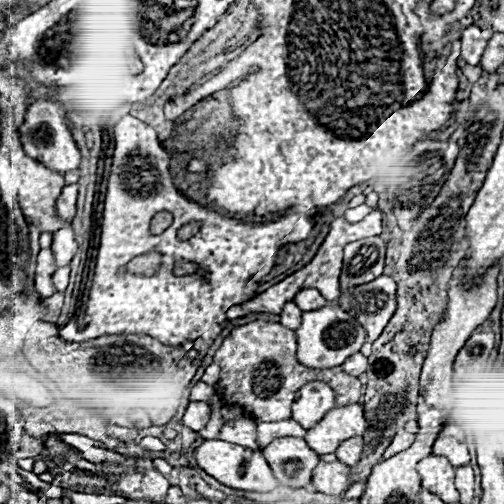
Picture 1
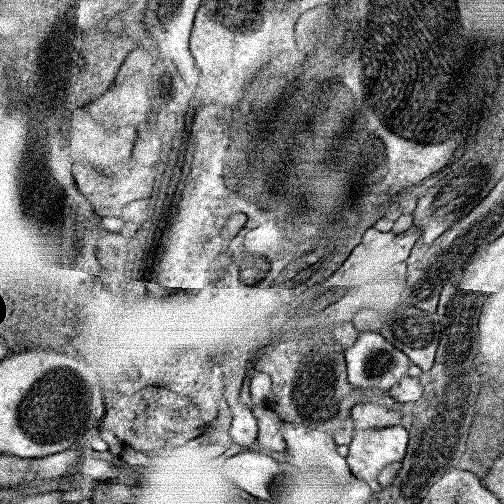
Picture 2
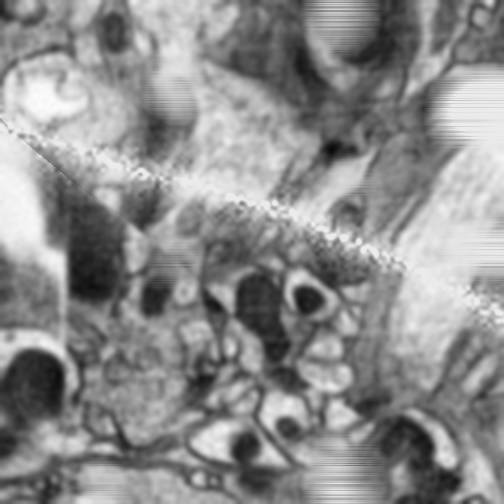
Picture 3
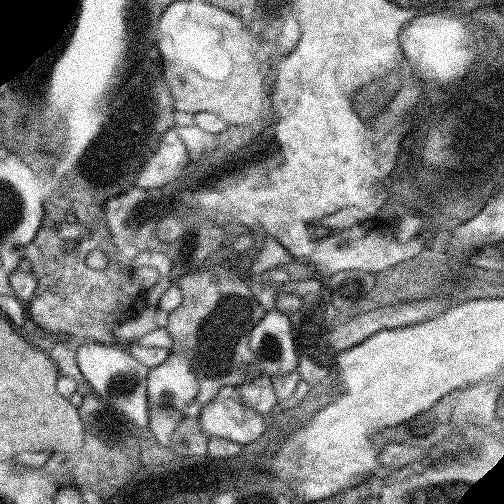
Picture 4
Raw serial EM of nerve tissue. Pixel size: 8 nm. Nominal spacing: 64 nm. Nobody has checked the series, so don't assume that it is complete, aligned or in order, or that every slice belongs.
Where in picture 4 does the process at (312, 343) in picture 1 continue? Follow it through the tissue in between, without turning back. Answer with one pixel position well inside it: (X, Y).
(271, 343)

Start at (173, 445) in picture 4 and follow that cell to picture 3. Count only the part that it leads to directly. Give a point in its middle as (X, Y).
(334, 444)

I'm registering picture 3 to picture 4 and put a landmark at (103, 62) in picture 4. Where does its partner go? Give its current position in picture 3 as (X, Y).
(31, 198)

